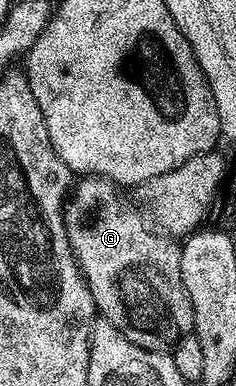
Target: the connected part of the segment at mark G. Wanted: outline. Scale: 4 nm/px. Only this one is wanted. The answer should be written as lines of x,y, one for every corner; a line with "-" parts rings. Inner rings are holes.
82,176
79,181
79,184
77,181
73,185
64,205
66,233
78,267
82,269
82,277
90,288
95,309
101,319
112,322
112,326
116,326
116,330
120,330
120,334
136,346
169,353
180,338
191,335
194,330
192,302
180,270
181,247
173,239
159,234
149,223
146,225
132,209
125,208
118,198
119,189
113,180
104,176

